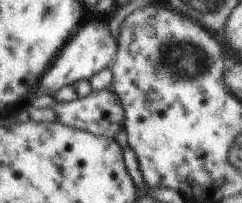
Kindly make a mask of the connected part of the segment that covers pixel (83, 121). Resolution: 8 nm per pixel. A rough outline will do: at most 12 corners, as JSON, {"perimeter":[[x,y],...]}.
{"perimeter":[[111,90],[53,105],[58,121],[115,139],[124,109]]}

